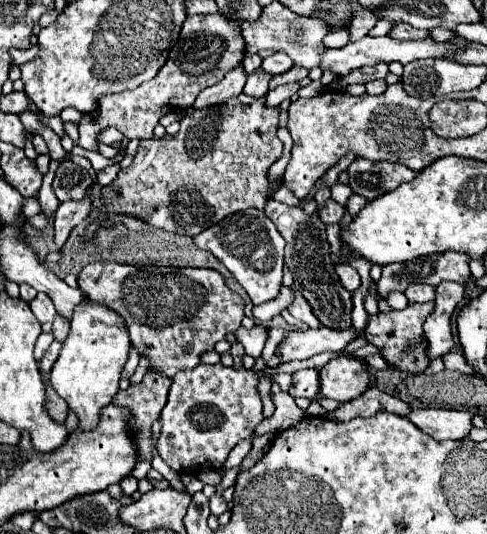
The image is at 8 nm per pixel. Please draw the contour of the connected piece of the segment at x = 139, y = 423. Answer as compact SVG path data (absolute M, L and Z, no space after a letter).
M148 373L142 383L130 385L126 391L120 391L114 397L114 405L128 407L132 411L132 425L130 429L134 431L138 439L138 457L152 461L150 453L150 419L160 417L160 411L166 405L166 397L170 391L172 381L168 377L154 377L154 373Z

